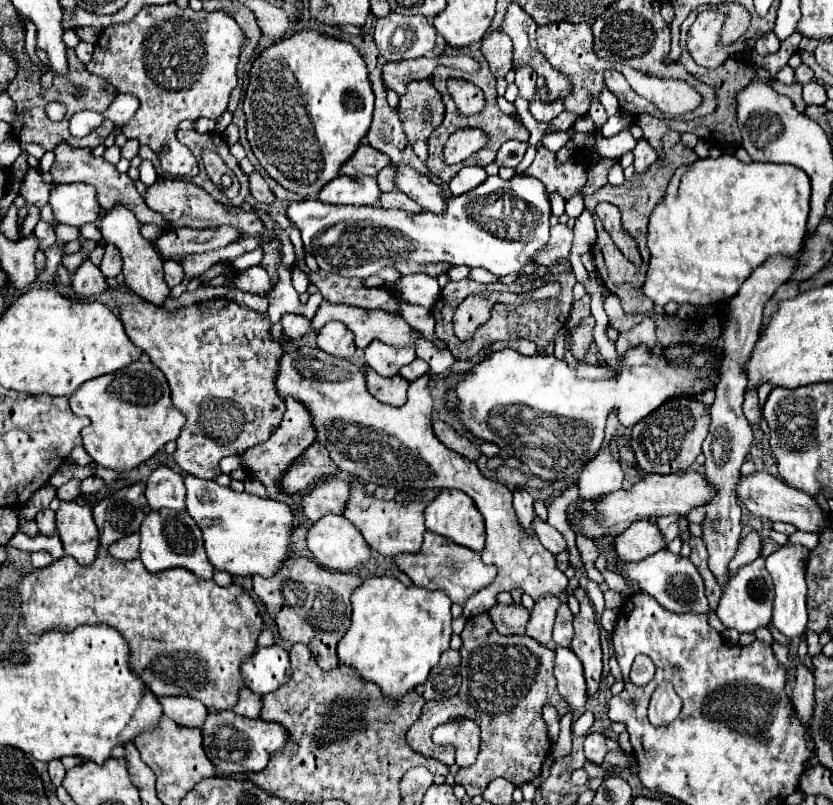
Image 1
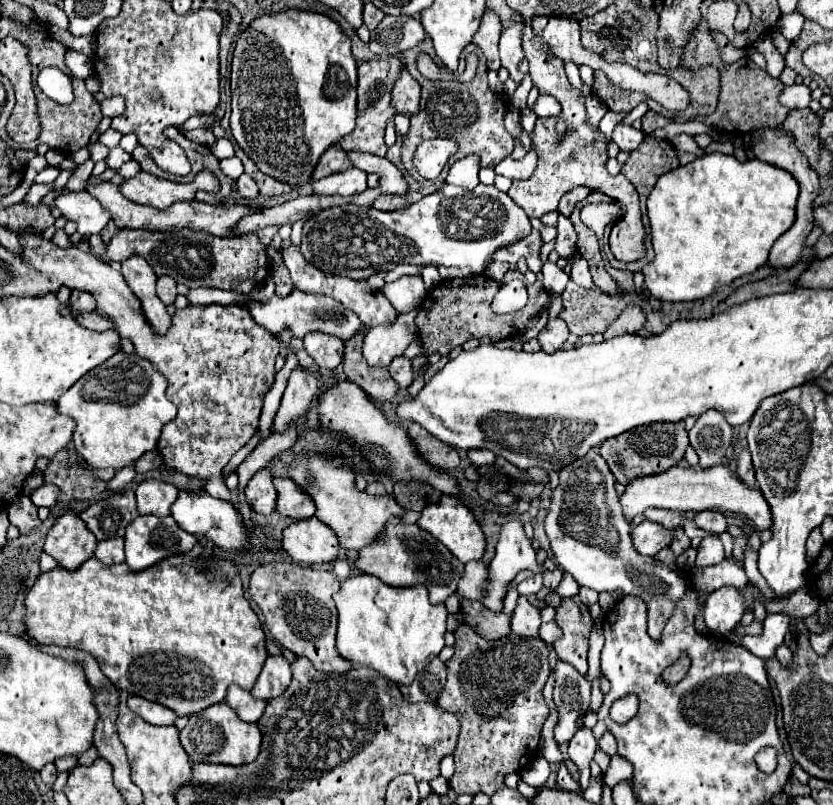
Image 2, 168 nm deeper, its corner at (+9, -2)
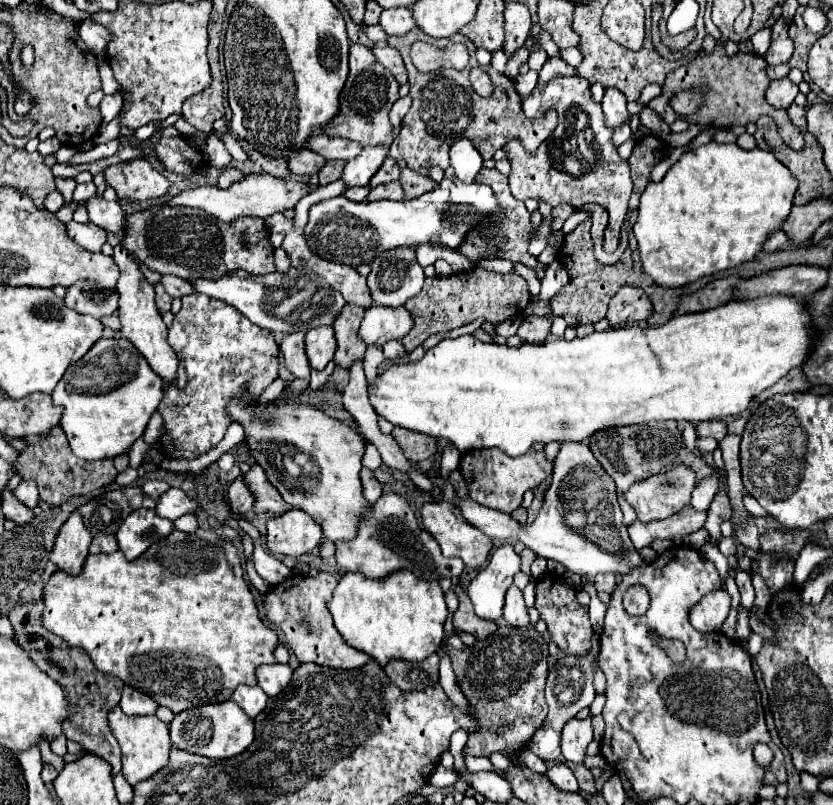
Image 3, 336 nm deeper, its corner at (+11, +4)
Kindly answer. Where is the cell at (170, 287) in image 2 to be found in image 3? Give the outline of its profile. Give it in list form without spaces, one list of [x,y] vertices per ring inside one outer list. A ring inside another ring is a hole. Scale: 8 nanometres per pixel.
[[[156,284],[156,306],[158,306],[158,312],[162,312],[162,314],[168,312],[172,306],[172,298],[166,294],[162,284]]]

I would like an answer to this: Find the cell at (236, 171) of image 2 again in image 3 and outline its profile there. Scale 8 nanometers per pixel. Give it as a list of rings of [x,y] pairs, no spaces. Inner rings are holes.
[[[212,132],[206,136],[206,152],[204,152],[204,158],[214,168],[226,168],[230,164],[230,160],[232,160],[232,156],[226,150],[224,142],[216,134],[212,134]]]

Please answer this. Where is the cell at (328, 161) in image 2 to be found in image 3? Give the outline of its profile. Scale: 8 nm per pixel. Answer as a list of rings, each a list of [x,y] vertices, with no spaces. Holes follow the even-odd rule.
[[[304,148],[304,150],[300,150],[300,152],[294,152],[294,154],[288,158],[288,170],[290,170],[292,174],[296,174],[296,176],[310,176],[310,174],[316,174],[316,172],[322,168],[324,162],[326,162],[326,160],[324,160],[320,154],[316,154],[316,152]]]

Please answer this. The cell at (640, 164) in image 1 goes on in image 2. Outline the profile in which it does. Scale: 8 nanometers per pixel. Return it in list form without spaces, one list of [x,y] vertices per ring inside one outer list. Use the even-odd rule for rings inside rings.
[[[618,124],[612,134],[612,140],[620,146],[622,152],[634,152],[644,142],[644,134],[642,134],[642,130],[636,130],[632,126]]]

